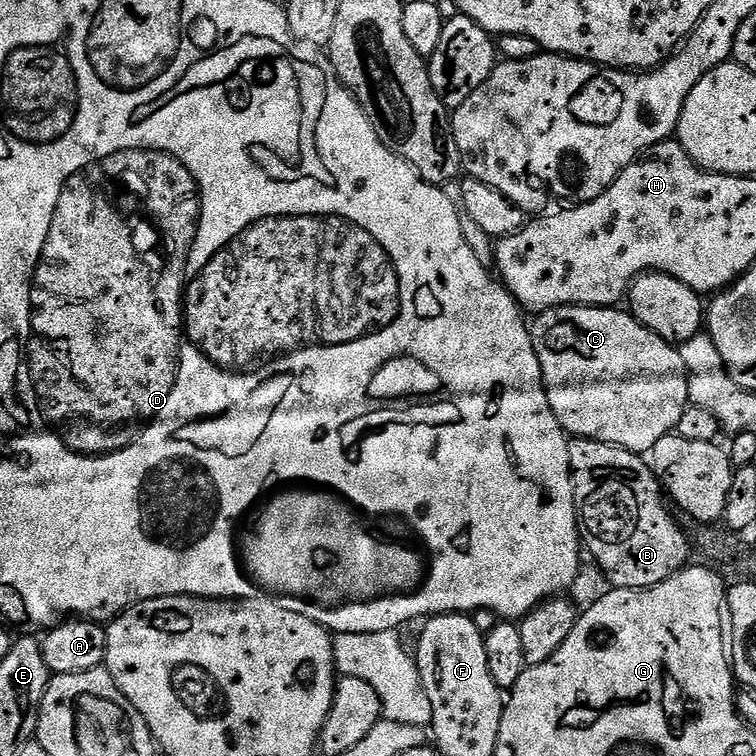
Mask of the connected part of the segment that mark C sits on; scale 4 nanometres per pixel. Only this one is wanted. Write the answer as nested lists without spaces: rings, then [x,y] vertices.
[[[616,306],[551,308],[531,321],[530,331],[538,362],[542,366],[550,410],[554,410],[569,437],[597,440],[637,454],[648,454],[658,438],[666,438],[676,432],[682,414],[690,407],[688,371],[677,345],[668,344],[654,334],[654,330],[642,326],[642,322],[634,319],[631,312],[620,310]]]

